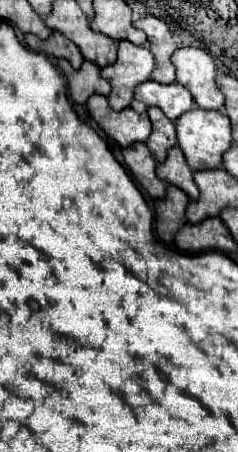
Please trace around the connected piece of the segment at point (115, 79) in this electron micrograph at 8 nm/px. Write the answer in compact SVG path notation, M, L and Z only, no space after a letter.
M130 41L118 43L118 57L112 65L100 69L100 75L108 79L112 91L108 95L108 103L114 111L122 111L130 105L134 87L148 81L154 69L154 55L150 49L142 45L134 45Z

